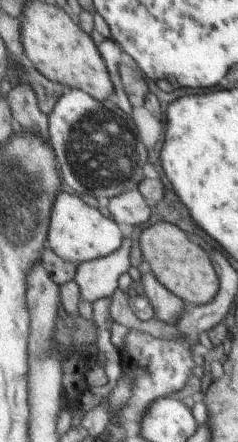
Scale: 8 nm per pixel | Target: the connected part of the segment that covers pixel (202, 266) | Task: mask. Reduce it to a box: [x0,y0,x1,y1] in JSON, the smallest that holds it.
[139,222,219,305]

